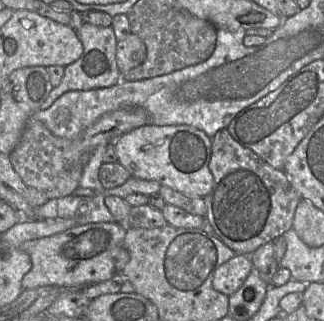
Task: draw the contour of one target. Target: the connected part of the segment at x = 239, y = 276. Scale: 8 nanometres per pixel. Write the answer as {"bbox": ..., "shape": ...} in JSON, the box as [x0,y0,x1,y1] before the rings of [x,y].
{"bbox":[212,255,252,296],"shape":[[[235,255],[216,269],[212,287],[217,292],[230,296],[242,286],[252,269],[250,256]]]}

